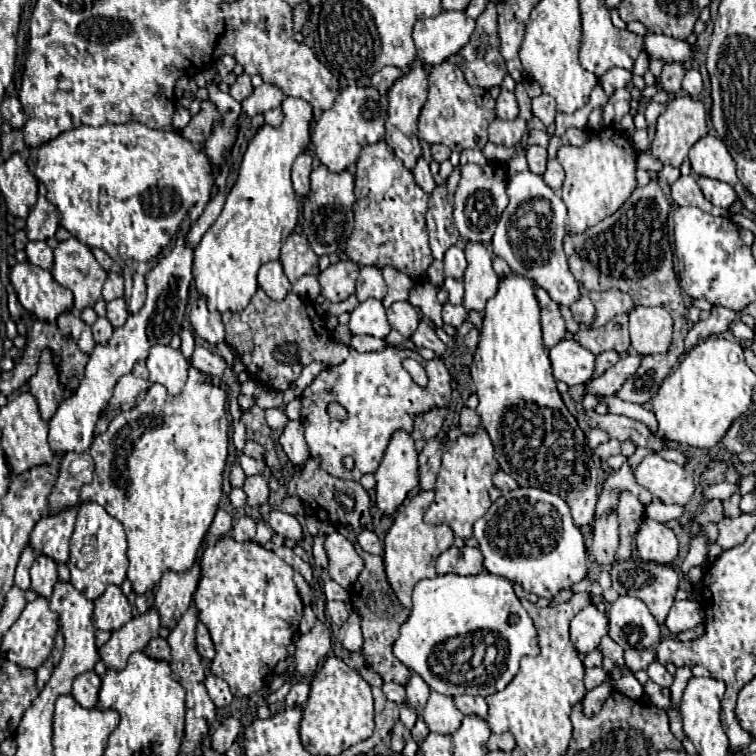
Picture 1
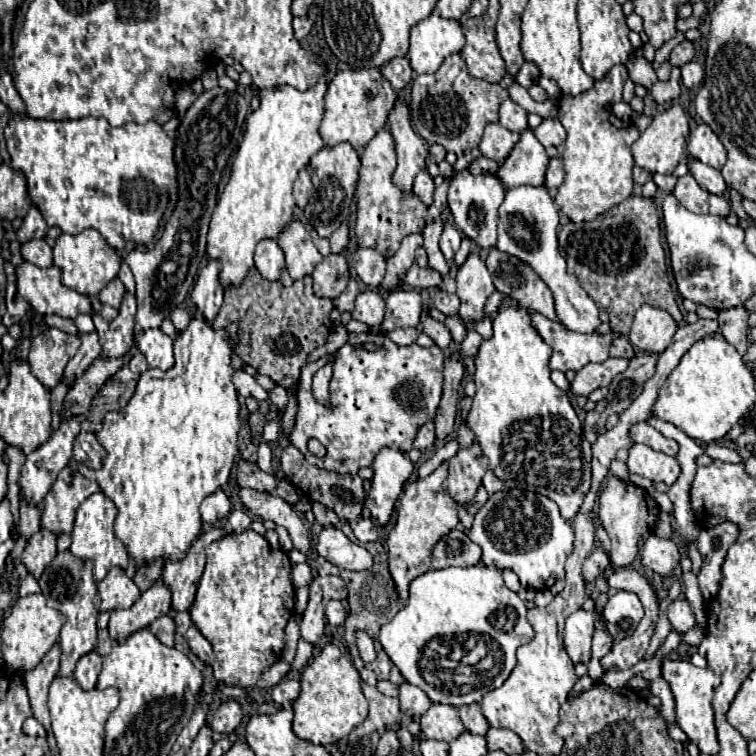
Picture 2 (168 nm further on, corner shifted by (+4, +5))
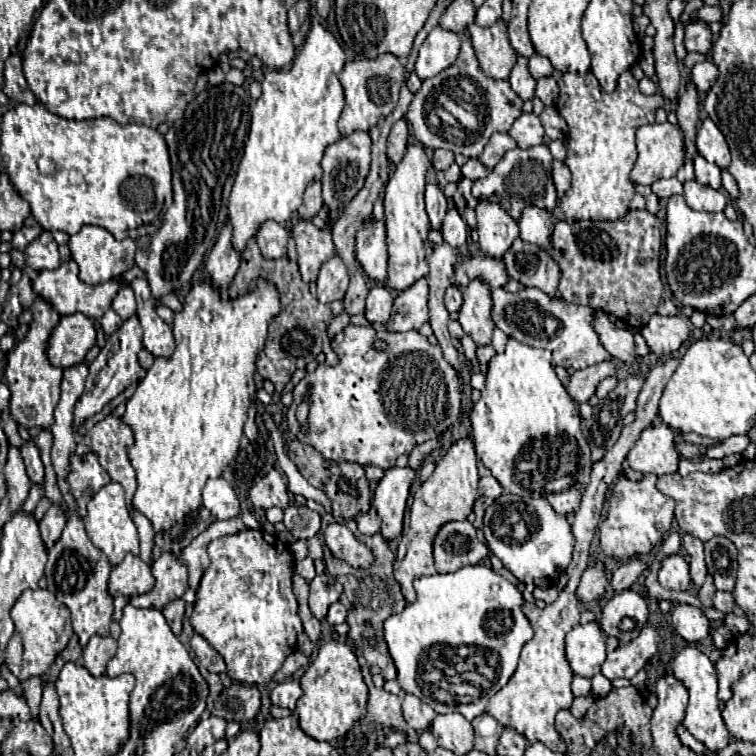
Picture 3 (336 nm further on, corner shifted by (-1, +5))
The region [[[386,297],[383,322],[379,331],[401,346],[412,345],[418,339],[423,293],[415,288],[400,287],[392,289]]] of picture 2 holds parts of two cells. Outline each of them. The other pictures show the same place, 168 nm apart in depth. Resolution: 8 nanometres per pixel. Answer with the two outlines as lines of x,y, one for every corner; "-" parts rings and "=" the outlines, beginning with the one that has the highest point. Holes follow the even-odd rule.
400,287
392,289
388,294
379,331
392,332
395,329
419,327
420,315
424,311
424,307
421,308
423,293
415,288
=
406,327
395,329
392,332
386,332
386,336
392,339
394,343
401,346
412,345
418,339
419,327

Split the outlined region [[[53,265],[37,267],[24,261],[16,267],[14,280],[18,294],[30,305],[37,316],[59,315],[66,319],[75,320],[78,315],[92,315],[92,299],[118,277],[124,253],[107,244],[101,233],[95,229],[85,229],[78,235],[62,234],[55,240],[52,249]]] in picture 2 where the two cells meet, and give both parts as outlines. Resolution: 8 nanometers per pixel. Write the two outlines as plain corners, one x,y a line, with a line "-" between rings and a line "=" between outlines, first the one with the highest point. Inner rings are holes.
85,229
78,235
62,234
55,240
52,249
53,264
62,271
62,283
89,298
98,296
98,293
118,277
124,253
107,244
101,233
95,229
=
24,261
16,267
14,280
17,284
18,294
30,305
33,313
37,311
37,316
59,315
66,319
75,320
78,315
92,315
92,299
73,289
66,287
62,283
62,271
54,264
51,267
37,267
33,263

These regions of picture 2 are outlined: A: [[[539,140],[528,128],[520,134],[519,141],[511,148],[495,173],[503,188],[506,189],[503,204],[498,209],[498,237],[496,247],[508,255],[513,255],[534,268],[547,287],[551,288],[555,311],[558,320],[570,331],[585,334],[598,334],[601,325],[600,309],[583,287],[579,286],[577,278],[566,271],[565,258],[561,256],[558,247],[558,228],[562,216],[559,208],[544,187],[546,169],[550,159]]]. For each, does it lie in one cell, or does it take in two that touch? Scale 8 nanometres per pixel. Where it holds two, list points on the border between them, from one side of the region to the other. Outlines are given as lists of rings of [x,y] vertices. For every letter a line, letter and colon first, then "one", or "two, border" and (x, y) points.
A: two, border (543, 186), (522, 184), (506, 190)

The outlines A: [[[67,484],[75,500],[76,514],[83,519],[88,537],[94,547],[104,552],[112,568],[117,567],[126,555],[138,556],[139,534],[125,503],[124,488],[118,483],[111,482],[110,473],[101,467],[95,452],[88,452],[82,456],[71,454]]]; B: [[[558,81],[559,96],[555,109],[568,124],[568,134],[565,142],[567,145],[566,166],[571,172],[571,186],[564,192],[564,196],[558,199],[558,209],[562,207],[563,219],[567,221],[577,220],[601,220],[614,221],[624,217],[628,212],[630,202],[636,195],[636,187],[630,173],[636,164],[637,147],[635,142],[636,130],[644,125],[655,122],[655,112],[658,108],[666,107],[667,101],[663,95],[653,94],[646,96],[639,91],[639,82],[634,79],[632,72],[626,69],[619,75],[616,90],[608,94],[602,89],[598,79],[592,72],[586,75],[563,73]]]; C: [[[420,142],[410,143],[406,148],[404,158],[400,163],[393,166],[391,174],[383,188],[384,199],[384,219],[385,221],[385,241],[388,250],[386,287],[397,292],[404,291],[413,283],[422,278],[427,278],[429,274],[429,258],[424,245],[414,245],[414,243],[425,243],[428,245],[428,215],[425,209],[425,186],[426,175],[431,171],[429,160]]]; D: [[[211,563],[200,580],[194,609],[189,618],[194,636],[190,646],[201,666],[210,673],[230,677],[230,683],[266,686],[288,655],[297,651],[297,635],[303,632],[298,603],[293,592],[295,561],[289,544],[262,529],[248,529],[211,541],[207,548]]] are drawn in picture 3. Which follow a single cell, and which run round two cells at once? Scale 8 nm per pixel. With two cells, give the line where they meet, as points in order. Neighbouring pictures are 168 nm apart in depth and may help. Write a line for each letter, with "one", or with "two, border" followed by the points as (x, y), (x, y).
A: two, border (111, 482), (104, 484), (88, 500), (83, 520)
B: one
C: one
D: two, border (194, 632), (197, 632), (221, 656), (224, 661), (224, 674)

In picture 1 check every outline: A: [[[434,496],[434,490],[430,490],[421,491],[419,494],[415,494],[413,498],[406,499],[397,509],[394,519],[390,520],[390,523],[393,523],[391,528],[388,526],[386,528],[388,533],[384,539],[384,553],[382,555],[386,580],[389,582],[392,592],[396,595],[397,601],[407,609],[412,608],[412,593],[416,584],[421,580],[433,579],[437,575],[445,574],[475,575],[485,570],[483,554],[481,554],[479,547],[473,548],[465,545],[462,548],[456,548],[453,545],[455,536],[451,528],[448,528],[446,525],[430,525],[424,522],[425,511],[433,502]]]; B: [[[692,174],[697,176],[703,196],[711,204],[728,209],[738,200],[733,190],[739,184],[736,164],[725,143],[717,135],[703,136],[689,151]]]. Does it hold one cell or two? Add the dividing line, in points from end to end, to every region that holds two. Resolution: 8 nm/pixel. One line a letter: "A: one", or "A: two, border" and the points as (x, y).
A: two, border (452, 545), (436, 560), (435, 571), (437, 574)
B: two, border (697, 177), (706, 176), (719, 179), (732, 187)

